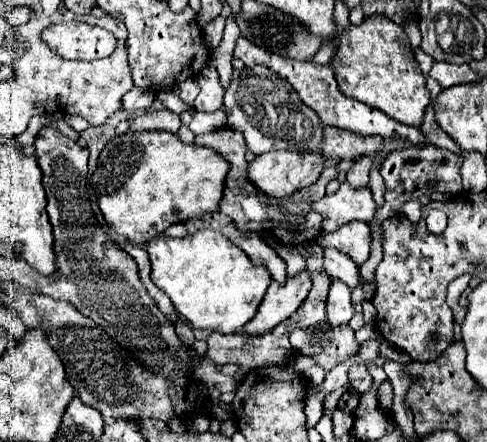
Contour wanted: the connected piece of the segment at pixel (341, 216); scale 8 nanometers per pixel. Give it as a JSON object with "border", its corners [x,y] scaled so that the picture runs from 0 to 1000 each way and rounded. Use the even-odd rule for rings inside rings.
{"border":[[[706,412],[686,439],[653,452],[645,466],[649,480],[674,489],[674,498],[661,507],[665,525],[686,525],[690,516],[723,498],[760,502],[772,480],[772,462],[764,452],[760,425],[756,421],[723,425],[715,412]]]}

